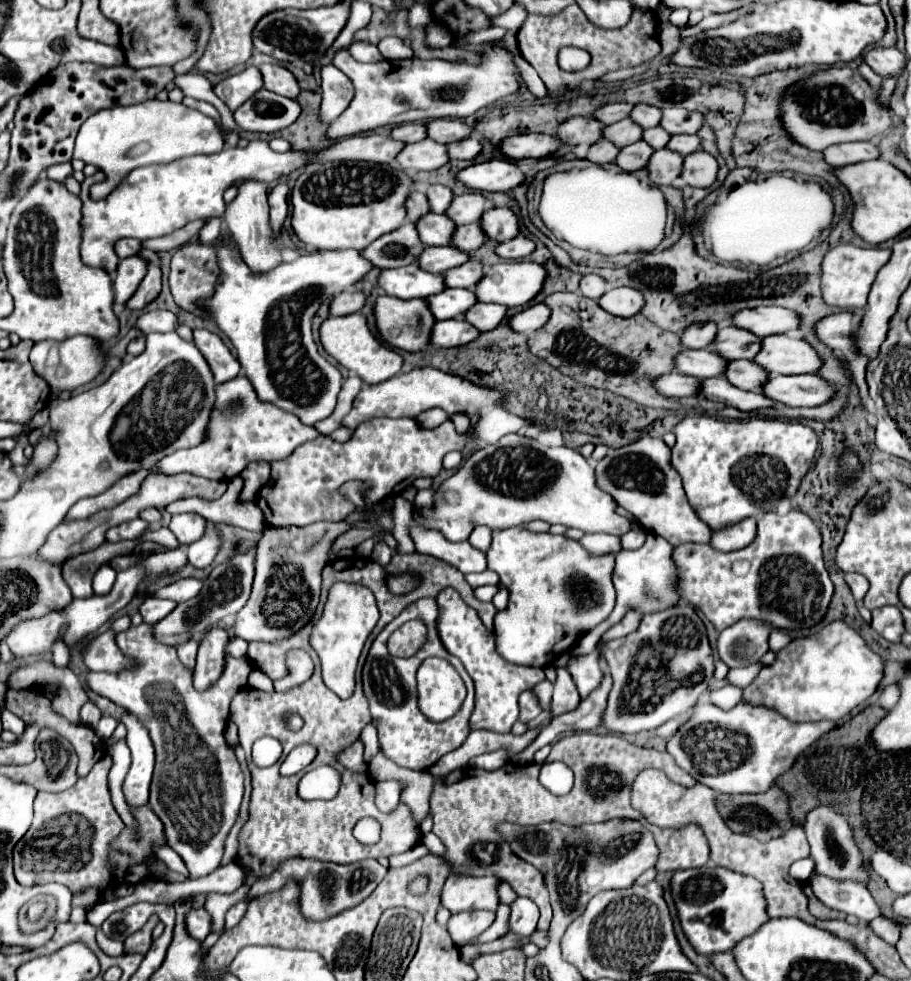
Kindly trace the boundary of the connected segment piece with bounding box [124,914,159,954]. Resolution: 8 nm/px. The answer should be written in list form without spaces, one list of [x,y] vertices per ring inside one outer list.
[[[153,914],[147,922],[145,922],[145,926],[139,930],[139,936],[129,936],[127,940],[124,941],[124,947],[127,952],[143,952],[143,954],[147,954],[147,950],[151,948],[151,932],[153,932],[153,928],[157,926],[157,922],[159,922],[159,918],[157,918],[157,914]]]

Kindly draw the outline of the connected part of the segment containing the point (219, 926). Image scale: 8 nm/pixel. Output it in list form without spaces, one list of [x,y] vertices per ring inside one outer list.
[[[241,886],[237,892],[233,894],[215,894],[215,892],[209,892],[205,894],[205,910],[209,912],[211,916],[211,932],[221,932],[225,926],[223,926],[223,920],[225,920],[225,912],[235,904],[235,900],[243,900],[245,894],[249,892],[249,886]]]

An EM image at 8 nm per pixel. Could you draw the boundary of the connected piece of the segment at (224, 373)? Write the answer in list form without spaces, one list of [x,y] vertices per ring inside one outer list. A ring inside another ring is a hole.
[[[193,330],[193,338],[195,338],[195,346],[199,348],[199,352],[205,356],[205,360],[213,370],[215,384],[223,384],[239,376],[241,366],[237,358],[229,352],[229,348],[221,342],[217,334],[209,330]]]

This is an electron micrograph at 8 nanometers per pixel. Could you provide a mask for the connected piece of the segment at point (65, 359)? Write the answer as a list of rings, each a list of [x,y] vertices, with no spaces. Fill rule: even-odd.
[[[73,336],[73,338],[67,338],[63,342],[45,340],[45,342],[35,344],[31,348],[29,360],[33,364],[33,370],[51,386],[51,392],[55,396],[59,396],[63,390],[73,390],[81,384],[91,382],[97,376],[97,372],[101,370],[103,362],[105,362],[105,352],[93,338]]]

